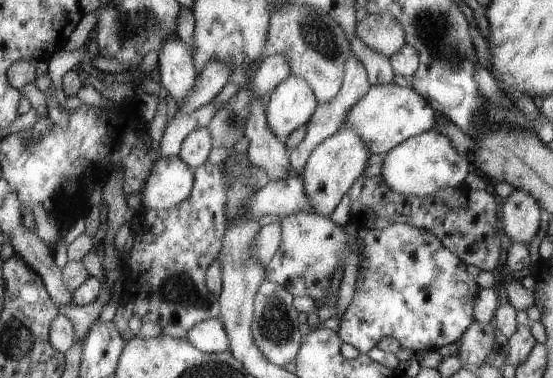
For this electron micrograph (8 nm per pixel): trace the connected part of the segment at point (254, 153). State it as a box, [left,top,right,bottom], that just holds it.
[245,98,291,181]

